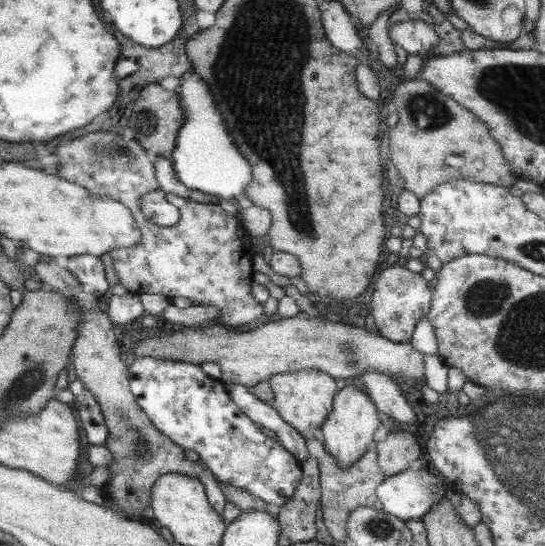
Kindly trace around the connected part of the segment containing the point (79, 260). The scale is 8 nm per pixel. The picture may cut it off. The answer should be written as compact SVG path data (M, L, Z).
M72 255L68 259L68 267L87 290L102 298L109 297L110 284L106 280L104 264L99 257L92 255Z

